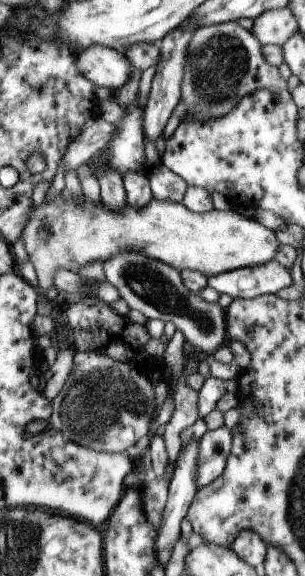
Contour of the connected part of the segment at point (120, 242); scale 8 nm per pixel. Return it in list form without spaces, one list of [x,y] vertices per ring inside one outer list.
[[[65,190],[61,192],[52,202],[46,203],[45,200],[40,206],[33,206],[33,210],[31,211],[31,218],[28,220],[26,227],[24,228],[23,234],[21,235],[22,239],[24,239],[24,246],[26,247],[26,251],[29,255],[30,262],[34,265],[34,269],[36,269],[36,274],[38,275],[39,282],[39,291],[43,292],[46,288],[50,288],[53,286],[53,279],[58,268],[70,270],[71,272],[77,272],[78,268],[87,262],[92,262],[93,260],[103,260],[106,261],[108,258],[111,258],[112,255],[116,255],[122,253],[123,251],[135,251],[136,253],[141,253],[142,255],[148,256],[152,259],[158,259],[162,263],[166,265],[172,266],[175,270],[192,270],[200,272],[204,274],[207,278],[210,278],[215,275],[220,275],[229,271],[234,271],[237,269],[242,269],[245,267],[254,267],[259,265],[266,265],[268,262],[274,261],[276,253],[278,252],[278,248],[281,243],[278,241],[276,234],[273,230],[270,230],[264,227],[260,222],[246,218],[236,212],[230,211],[220,211],[220,210],[212,210],[205,211],[202,213],[194,213],[190,211],[188,208],[185,208],[182,203],[174,203],[171,201],[160,201],[152,198],[151,202],[141,210],[132,209],[128,204],[121,212],[113,212],[108,208],[103,206],[103,203],[100,201],[98,206],[92,206],[89,200],[85,198],[84,204],[77,204],[74,200],[72,200],[72,196]]]

